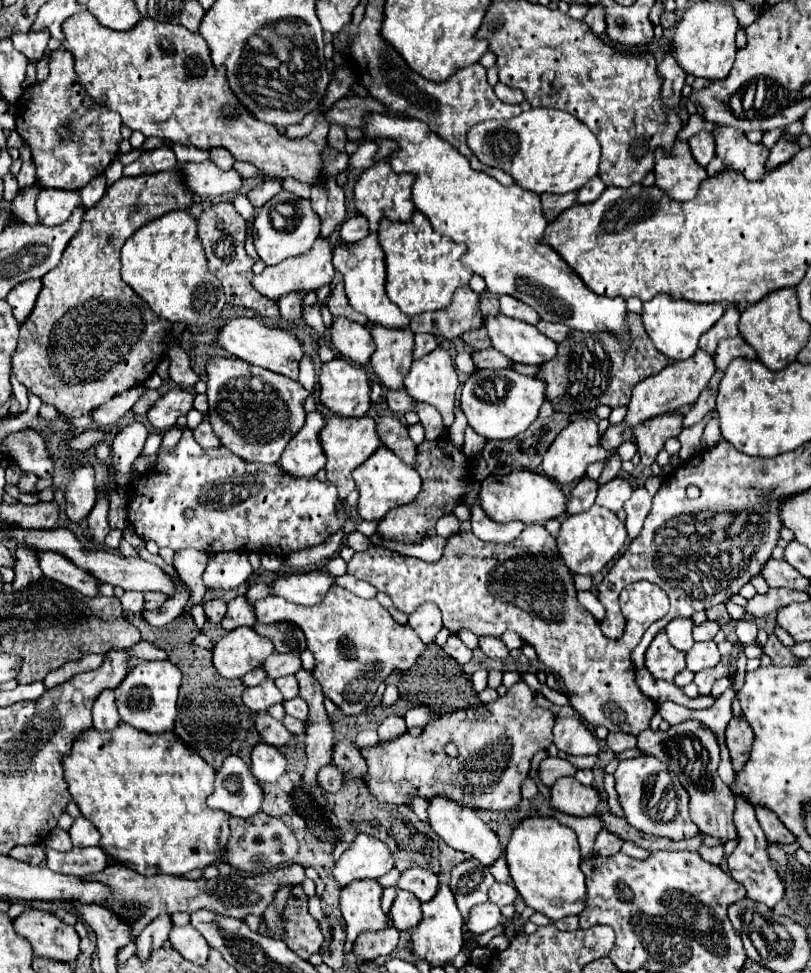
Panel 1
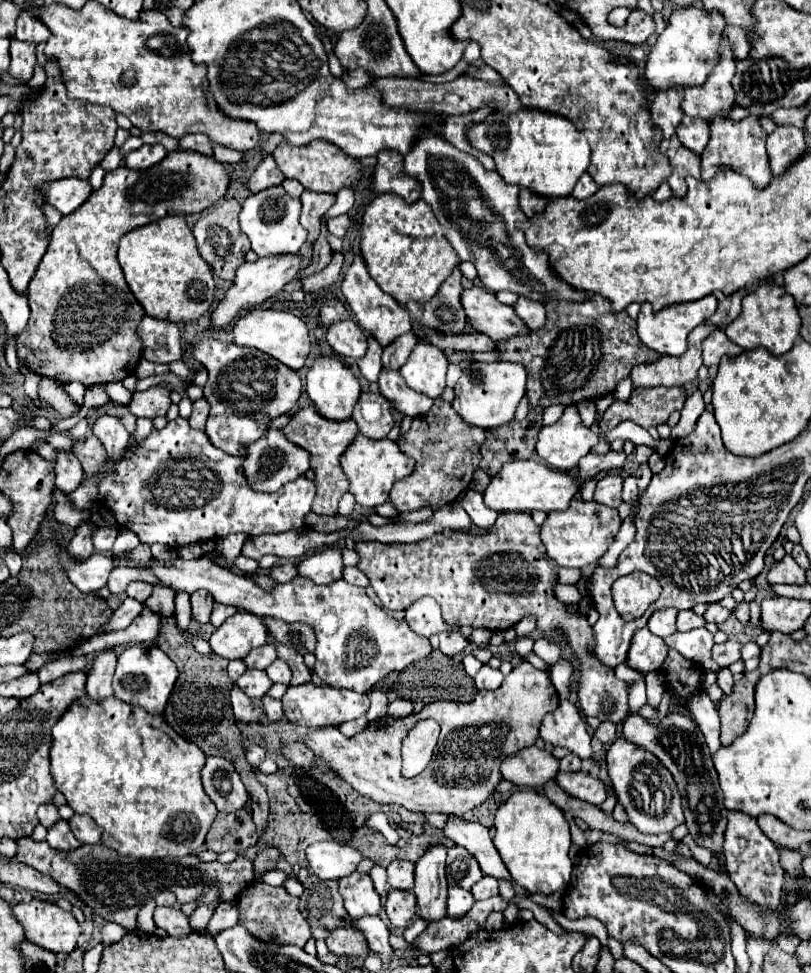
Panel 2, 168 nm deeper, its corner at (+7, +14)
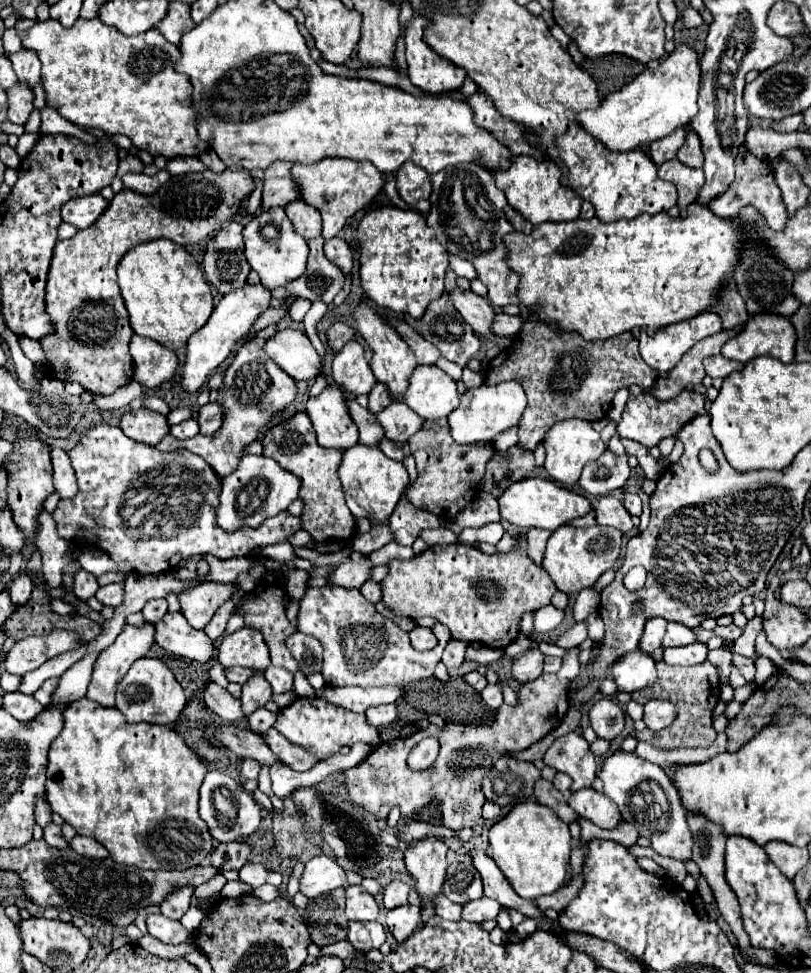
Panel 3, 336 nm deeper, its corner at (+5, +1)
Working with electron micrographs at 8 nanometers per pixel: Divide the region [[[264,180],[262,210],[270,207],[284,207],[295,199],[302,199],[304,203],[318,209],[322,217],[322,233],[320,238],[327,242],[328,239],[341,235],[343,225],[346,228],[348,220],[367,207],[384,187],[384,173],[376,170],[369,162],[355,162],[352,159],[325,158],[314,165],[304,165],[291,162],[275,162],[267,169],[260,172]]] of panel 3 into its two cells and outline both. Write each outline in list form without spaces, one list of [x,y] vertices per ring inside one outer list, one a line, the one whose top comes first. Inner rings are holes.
[[[325,158],[314,165],[300,163],[292,164],[290,170],[293,184],[299,189],[302,201],[318,209],[322,217],[322,233],[320,238],[328,239],[341,235],[343,225],[346,228],[348,220],[367,207],[384,187],[384,173],[376,170],[369,162],[355,162],[352,159]]]
[[[275,162],[267,169],[260,172],[264,180],[262,210],[270,210],[270,207],[284,207],[287,203],[300,199],[299,189],[293,184],[290,170],[291,162]]]

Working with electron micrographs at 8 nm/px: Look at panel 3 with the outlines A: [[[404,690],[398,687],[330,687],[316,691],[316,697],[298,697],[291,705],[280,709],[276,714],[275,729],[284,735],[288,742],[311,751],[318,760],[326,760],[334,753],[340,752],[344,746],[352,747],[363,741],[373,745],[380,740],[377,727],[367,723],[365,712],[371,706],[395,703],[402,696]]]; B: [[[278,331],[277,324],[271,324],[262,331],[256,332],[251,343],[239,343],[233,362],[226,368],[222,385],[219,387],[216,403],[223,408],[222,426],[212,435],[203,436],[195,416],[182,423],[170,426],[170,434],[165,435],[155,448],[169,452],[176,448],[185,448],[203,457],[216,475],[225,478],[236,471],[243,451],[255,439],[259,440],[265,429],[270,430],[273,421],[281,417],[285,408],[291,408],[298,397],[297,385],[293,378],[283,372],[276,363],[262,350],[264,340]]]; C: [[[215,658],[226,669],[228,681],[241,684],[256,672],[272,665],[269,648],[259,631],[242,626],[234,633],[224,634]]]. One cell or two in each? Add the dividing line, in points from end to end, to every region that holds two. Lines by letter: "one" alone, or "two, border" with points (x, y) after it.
A: two, border (316, 696), (324, 698), (328, 702), (364, 713)
B: two, border (170, 433), (178, 440), (191, 438), (195, 434), (199, 434)
C: two, border (225, 668), (240, 665), (251, 667), (256, 671)

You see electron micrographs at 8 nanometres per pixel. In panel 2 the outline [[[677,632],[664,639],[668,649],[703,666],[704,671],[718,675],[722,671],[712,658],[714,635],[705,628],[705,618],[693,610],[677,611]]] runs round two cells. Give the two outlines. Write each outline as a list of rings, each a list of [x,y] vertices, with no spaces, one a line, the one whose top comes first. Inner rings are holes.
[[[681,610],[677,611],[676,618],[677,631],[690,632],[697,628],[705,627],[705,618],[698,615],[693,610]]]
[[[705,627],[690,632],[675,632],[664,639],[668,649],[676,650],[684,658],[703,666],[704,671],[714,672],[718,675],[722,671],[712,658],[714,635]]]

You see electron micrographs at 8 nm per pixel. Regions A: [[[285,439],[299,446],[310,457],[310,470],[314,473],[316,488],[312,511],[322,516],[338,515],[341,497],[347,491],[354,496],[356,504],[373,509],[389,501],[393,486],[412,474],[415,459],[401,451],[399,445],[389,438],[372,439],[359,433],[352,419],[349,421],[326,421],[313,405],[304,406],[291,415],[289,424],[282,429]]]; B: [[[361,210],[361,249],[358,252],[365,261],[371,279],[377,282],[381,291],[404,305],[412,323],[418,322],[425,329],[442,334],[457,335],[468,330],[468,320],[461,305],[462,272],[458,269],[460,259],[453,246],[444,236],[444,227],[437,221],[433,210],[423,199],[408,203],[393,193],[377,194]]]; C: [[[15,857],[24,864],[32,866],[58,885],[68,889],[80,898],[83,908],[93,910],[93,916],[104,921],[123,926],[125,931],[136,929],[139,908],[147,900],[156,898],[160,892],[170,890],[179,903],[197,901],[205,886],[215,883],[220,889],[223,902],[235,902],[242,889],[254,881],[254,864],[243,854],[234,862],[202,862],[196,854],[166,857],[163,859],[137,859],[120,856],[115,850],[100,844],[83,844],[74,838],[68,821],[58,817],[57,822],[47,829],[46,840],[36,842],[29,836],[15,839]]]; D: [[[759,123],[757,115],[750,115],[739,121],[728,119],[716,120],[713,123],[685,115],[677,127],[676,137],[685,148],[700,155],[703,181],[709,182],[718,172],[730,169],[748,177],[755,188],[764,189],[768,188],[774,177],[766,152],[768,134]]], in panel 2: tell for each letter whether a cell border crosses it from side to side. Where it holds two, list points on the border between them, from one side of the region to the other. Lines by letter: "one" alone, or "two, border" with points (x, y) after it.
A: two, border (358, 432), (339, 456), (340, 468), (348, 480), (348, 490)
B: two, border (457, 268), (447, 276), (436, 292), (426, 301), (419, 303), (410, 300), (404, 305)
C: two, border (46, 840), (54, 849), (65, 850), (80, 845)
D: two, border (710, 123), (709, 139), (700, 155)

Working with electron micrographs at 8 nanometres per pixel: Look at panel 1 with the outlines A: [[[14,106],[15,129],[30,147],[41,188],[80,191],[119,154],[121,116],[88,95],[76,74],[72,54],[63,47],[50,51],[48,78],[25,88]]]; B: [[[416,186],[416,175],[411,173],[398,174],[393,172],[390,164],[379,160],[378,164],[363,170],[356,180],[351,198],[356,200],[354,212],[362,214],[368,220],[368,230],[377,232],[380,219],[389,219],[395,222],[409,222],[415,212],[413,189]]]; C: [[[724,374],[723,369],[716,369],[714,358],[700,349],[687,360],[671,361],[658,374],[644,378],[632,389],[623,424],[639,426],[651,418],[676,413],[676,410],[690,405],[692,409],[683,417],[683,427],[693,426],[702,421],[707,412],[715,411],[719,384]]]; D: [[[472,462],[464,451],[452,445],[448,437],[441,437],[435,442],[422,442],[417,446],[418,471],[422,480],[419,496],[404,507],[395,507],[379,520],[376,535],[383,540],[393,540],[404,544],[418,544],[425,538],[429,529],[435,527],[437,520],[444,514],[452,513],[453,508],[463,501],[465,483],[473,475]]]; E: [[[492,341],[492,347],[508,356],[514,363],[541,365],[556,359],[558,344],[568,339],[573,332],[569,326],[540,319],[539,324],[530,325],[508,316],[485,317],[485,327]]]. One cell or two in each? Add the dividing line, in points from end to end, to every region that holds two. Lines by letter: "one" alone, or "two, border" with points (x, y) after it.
A: one
B: one
C: two, border (716, 369), (697, 395), (692, 406)
D: one
E: two, border (535, 325), (544, 335), (550, 337), (557, 344)

